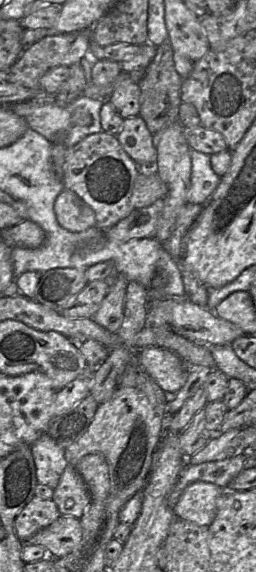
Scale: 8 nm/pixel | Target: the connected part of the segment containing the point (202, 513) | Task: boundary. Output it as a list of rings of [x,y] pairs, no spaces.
[[[194,482],[181,494],[172,508],[175,517],[209,527],[217,513],[224,488],[207,482]]]

